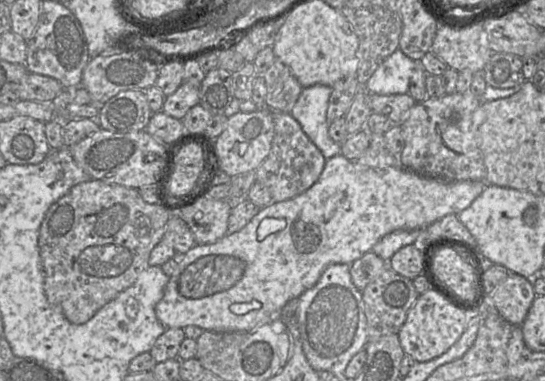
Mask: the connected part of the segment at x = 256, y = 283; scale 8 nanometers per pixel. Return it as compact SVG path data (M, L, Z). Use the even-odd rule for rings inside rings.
M338 154L326 160L324 169L318 180L300 195L281 202L275 202L262 208L251 221L241 230L223 238L213 244L195 244L183 255L178 263L177 269L169 277L162 299L155 306L155 313L158 320L166 328L185 328L186 326L198 326L203 330L215 332L249 332L260 324L267 323L276 318L281 309L288 301L299 298L302 293L312 288L320 279L324 270L332 264L352 264L361 258L365 253L372 250L373 246L386 234L395 230L413 230L426 228L431 223L441 219L448 214L458 215L466 209L483 192L485 181L443 181L420 175L408 170L401 165L388 167L386 169L373 169L351 161L343 155Z

